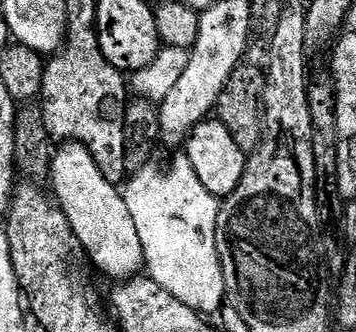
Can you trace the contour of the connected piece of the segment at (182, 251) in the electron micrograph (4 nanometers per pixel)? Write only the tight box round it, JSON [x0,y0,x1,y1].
[122,159,228,315]

